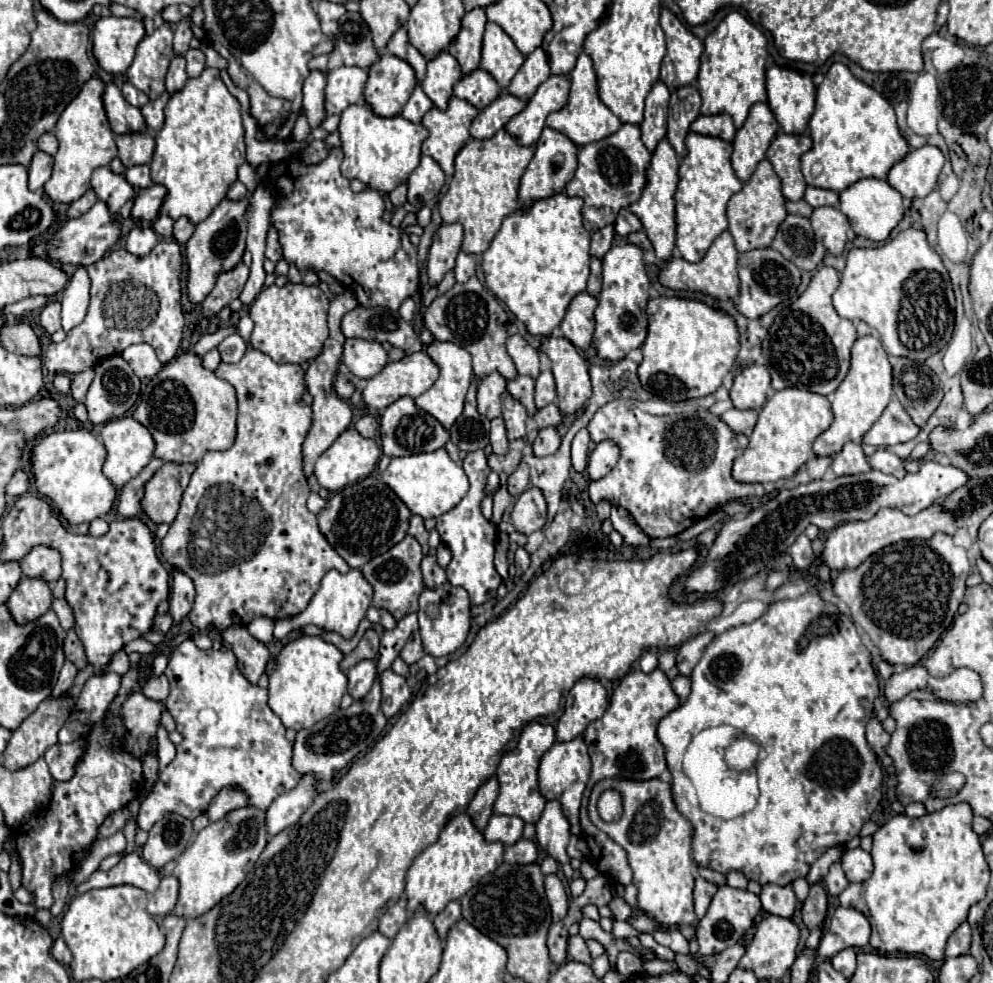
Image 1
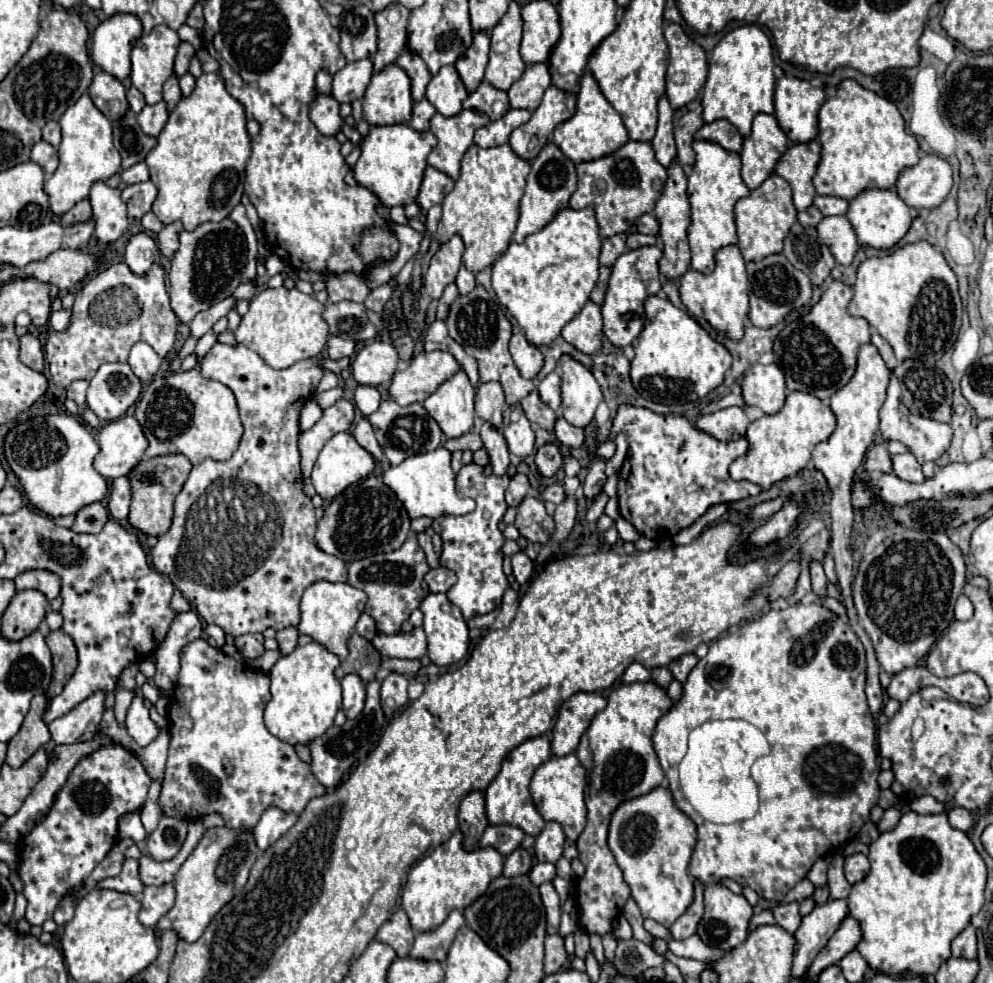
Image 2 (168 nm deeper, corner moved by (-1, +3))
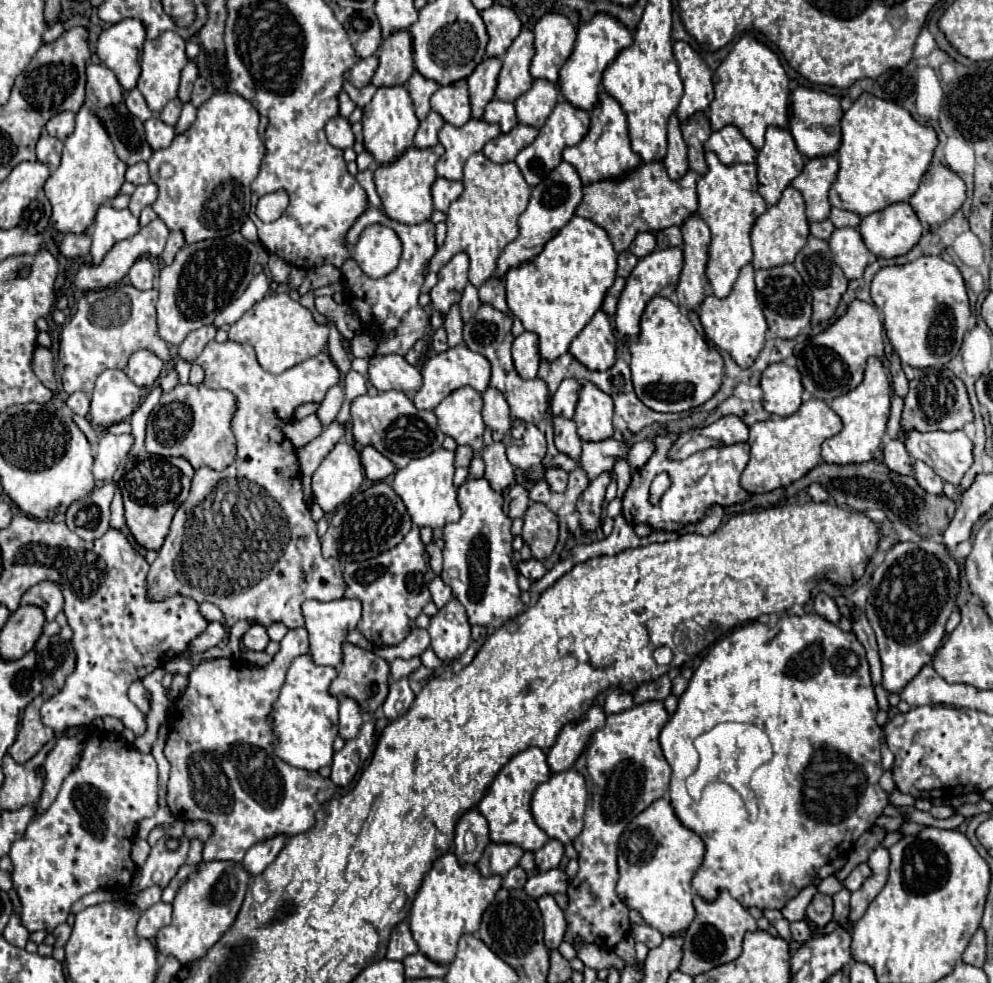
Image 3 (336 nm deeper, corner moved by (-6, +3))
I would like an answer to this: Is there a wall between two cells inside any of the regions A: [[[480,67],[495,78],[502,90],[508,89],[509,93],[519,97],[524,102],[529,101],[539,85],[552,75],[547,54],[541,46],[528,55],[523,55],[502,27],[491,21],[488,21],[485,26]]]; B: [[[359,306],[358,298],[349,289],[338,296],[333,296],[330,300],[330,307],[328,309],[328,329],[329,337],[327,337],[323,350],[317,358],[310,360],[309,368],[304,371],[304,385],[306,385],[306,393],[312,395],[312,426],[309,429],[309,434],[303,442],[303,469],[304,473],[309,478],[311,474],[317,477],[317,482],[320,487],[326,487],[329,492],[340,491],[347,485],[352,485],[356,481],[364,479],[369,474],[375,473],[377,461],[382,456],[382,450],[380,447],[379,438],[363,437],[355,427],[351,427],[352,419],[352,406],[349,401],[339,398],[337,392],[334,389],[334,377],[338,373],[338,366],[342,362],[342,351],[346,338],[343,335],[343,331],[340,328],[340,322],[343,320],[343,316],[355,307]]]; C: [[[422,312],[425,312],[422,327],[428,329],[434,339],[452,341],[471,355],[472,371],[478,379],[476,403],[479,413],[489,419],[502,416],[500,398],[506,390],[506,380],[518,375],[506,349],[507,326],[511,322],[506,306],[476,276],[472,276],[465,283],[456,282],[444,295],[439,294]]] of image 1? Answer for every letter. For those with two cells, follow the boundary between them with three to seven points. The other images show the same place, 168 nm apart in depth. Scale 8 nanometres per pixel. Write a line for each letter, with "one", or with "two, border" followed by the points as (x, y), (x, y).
A: two, border (526, 55), (516, 72), (506, 88)
B: two, border (350, 426), (316, 459), (313, 465), (314, 473)
C: two, border (478, 380), (492, 371), (497, 371), (505, 380)

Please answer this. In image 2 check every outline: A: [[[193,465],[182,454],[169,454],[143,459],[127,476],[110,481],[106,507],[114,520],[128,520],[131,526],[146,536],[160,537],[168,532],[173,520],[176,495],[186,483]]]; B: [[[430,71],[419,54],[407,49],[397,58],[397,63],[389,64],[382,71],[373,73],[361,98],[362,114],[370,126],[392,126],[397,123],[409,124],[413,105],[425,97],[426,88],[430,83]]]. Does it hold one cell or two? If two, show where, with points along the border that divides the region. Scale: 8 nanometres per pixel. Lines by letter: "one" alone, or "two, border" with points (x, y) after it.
A: two, border (127, 476), (130, 486), (127, 519)
B: two, border (397, 63), (409, 79), (411, 99), (414, 102)

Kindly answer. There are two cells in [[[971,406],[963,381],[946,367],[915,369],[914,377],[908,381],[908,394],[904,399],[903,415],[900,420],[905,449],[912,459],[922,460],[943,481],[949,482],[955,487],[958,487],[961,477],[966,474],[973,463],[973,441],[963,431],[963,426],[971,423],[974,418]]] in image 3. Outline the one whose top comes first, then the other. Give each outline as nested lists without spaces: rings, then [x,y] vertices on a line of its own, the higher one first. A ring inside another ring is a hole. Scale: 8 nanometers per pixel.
[[[946,367],[915,369],[914,377],[908,381],[900,427],[902,432],[913,429],[920,432],[962,430],[974,418],[971,406],[963,381],[953,371]]]
[[[915,429],[902,432],[905,449],[912,459],[922,460],[929,465],[943,481],[958,487],[961,477],[964,476],[973,463],[973,441],[962,430],[952,432],[944,430],[934,430],[920,432]]]

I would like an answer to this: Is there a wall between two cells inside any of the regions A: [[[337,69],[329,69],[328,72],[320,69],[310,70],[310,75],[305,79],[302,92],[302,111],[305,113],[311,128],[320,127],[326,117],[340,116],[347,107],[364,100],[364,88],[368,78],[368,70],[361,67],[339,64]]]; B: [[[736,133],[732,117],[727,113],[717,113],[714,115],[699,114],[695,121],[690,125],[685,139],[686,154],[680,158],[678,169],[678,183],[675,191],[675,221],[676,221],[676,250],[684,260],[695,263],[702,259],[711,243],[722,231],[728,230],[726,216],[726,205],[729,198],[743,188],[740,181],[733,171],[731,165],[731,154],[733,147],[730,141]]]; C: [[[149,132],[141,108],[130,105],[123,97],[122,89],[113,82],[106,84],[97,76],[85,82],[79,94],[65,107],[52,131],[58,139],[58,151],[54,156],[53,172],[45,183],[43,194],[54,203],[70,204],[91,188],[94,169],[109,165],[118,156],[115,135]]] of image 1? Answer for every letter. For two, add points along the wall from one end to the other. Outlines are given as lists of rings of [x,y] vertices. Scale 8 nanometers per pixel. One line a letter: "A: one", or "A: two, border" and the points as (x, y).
A: two, border (328, 72), (323, 99), (323, 111), (326, 116)
B: two, border (690, 131), (719, 136), (729, 142)
C: two, border (106, 84), (103, 87), (102, 103), (108, 124), (114, 135)

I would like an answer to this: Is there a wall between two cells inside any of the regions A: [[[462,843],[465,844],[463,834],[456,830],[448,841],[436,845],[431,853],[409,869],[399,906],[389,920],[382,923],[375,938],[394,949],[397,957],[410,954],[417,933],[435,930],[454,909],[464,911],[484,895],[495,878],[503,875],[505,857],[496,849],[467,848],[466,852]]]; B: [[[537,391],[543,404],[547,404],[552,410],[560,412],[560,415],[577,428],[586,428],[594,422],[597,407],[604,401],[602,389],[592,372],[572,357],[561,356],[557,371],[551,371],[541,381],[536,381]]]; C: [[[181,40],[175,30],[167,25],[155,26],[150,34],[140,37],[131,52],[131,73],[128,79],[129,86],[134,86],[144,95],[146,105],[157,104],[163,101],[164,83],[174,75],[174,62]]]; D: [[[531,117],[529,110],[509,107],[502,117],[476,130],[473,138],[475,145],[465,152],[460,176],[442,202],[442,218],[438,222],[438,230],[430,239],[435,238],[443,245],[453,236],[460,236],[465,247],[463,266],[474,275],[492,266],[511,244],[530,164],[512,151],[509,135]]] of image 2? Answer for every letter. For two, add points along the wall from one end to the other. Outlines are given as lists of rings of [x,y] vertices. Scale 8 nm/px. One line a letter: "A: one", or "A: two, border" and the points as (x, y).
A: two, border (399, 906), (405, 911), (409, 926), (416, 933)
B: two, border (558, 370), (561, 379), (560, 411)
C: one
D: two, border (508, 143), (485, 148), (474, 145)

